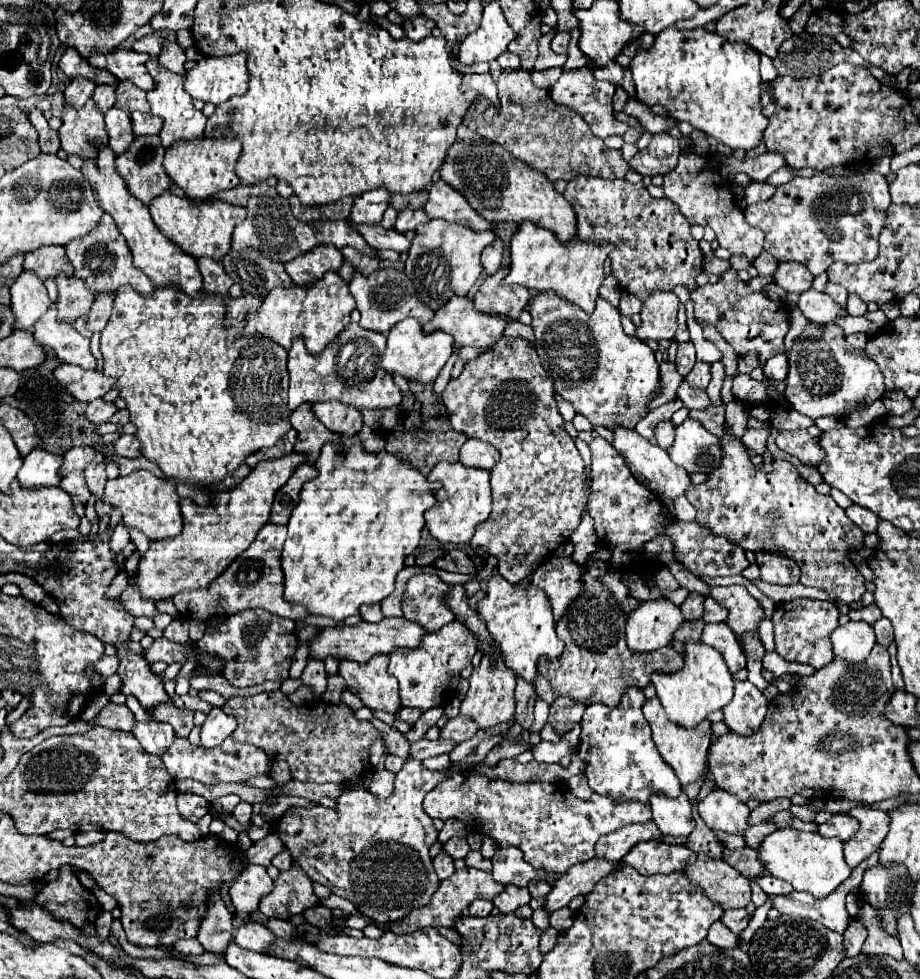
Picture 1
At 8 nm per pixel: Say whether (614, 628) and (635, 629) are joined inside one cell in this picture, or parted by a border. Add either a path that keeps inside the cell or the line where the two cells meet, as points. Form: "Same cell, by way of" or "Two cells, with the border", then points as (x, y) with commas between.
Two cells, with the border (627, 616), (627, 621), (625, 622), (625, 638), (627, 646), (632, 651), (657, 651), (658, 649), (663, 649), (668, 645), (672, 645)

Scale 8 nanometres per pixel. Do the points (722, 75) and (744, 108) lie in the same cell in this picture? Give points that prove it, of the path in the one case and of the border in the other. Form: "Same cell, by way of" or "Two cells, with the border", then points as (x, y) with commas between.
Same cell, by way of (730, 92)

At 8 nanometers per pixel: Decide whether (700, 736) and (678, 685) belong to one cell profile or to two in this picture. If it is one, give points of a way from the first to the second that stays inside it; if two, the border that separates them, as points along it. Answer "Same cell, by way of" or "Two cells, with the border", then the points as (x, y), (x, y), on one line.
Two cells, with the border (657, 697), (668, 719), (676, 725), (681, 725), (684, 729), (694, 729), (695, 726), (701, 725), (702, 721), (709, 718)

